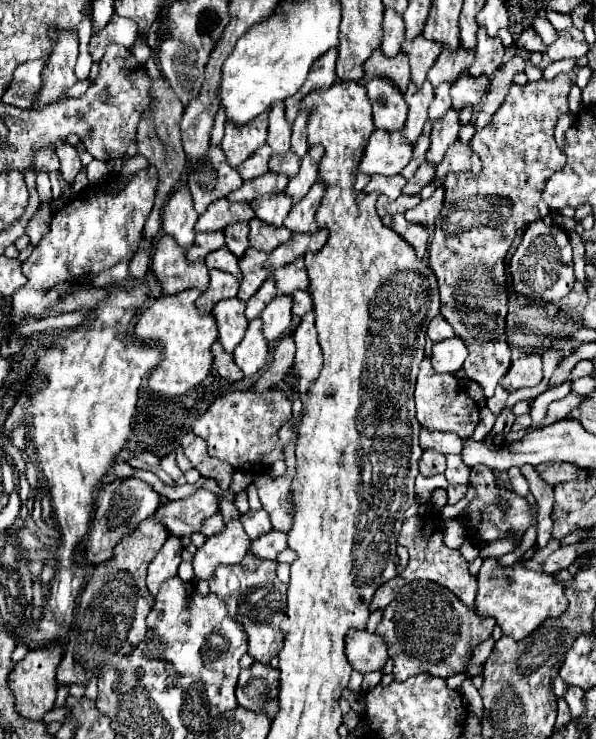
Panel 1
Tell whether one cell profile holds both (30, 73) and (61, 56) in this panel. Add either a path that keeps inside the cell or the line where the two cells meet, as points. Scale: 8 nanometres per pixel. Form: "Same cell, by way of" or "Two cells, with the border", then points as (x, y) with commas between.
Two cells, with the border (31, 109), (35, 96), (42, 88), (41, 74), (49, 56)

